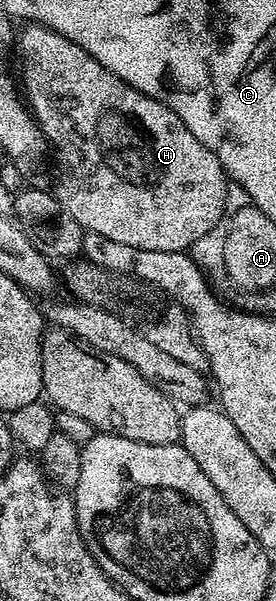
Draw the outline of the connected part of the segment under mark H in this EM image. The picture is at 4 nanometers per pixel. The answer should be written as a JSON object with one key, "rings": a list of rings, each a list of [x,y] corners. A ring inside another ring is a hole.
{"rings":[[[25,24],[22,27],[22,30],[21,27],[19,30],[19,54],[21,50],[19,82],[23,87],[28,109],[43,132],[46,143],[51,147],[51,162],[57,165],[57,179],[54,180],[53,186],[51,185],[51,192],[59,200],[59,204],[63,204],[63,208],[67,212],[71,212],[71,216],[75,216],[82,231],[107,236],[107,240],[119,240],[119,244],[131,244],[131,248],[147,248],[155,252],[175,252],[176,250],[188,251],[189,246],[195,245],[196,242],[198,245],[211,231],[218,229],[227,214],[225,205],[229,202],[231,183],[226,178],[225,170],[219,164],[219,160],[210,150],[203,148],[203,144],[199,144],[199,140],[195,140],[195,135],[187,128],[187,124],[183,124],[183,120],[179,120],[179,116],[175,116],[175,112],[171,112],[171,108],[167,108],[159,100],[131,88],[131,84],[127,84],[123,80],[119,80],[119,76],[107,72],[107,68],[103,68],[103,64],[99,64],[99,60],[95,60],[95,56],[83,52],[83,48],[79,48],[79,44],[67,40],[67,36],[46,26]]]}

